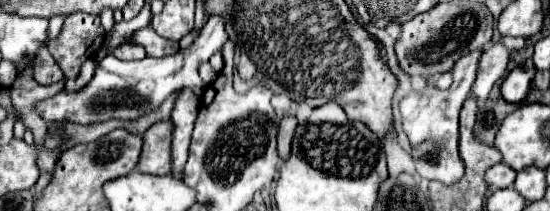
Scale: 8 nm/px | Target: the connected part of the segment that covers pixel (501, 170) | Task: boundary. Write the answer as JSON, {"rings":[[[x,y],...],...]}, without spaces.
{"rings":[[[500,162],[500,164],[494,164],[492,168],[486,170],[486,182],[492,190],[498,190],[498,188],[510,188],[514,184],[514,178],[516,178],[516,172]]]}

